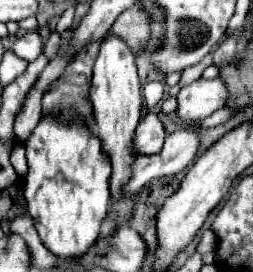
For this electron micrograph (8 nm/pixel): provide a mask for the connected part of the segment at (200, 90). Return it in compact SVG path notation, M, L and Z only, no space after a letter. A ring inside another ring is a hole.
M197 79L191 85L185 85L179 95L177 115L183 121L203 121L213 111L227 105L229 89L223 79Z

